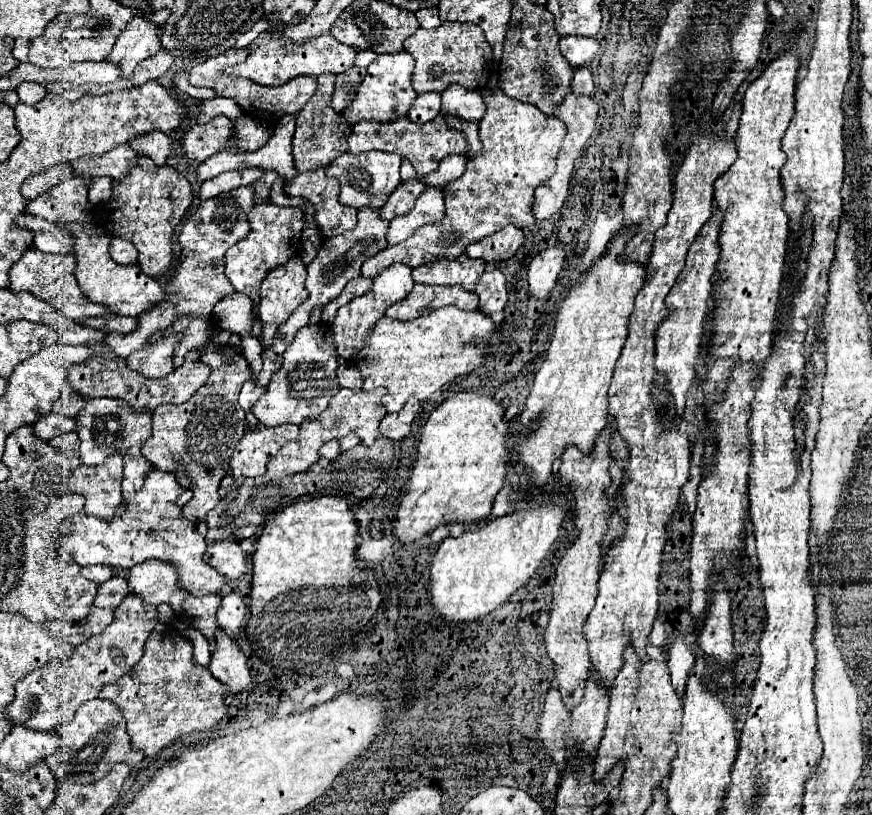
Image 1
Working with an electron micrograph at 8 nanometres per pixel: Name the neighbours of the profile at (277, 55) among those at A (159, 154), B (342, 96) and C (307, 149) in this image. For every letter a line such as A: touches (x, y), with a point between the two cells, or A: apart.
A: apart
B: touches (346, 70)
C: touches (326, 72)

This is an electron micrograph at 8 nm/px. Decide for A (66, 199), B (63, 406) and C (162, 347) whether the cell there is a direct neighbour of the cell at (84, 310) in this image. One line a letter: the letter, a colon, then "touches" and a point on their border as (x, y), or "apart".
A: touches (81, 288)
B: apart
C: apart

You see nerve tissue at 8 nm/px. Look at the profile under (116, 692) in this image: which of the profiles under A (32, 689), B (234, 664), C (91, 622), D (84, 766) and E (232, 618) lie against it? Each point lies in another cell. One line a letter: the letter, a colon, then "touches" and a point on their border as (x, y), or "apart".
A: touches (131, 666)
B: touches (218, 680)
C: apart
D: touches (124, 720)
E: apart

